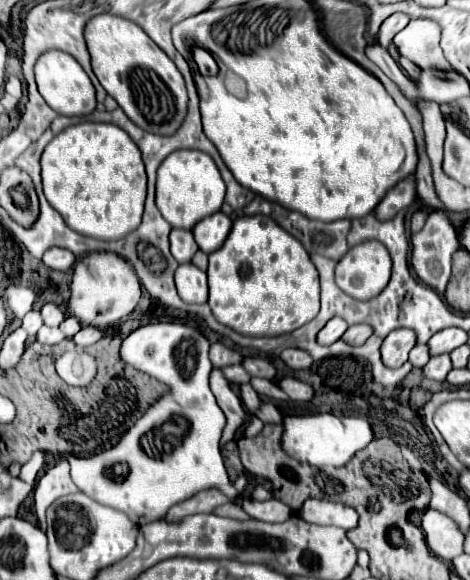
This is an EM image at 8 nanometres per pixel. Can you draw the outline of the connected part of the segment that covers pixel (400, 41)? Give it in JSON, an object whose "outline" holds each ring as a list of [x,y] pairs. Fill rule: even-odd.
{"outline":[[[416,18],[410,20],[408,26],[396,34],[393,38],[400,55],[412,58],[419,68],[434,68],[454,70],[444,60],[442,48],[440,48],[440,26],[436,22],[430,22],[428,18]]]}

